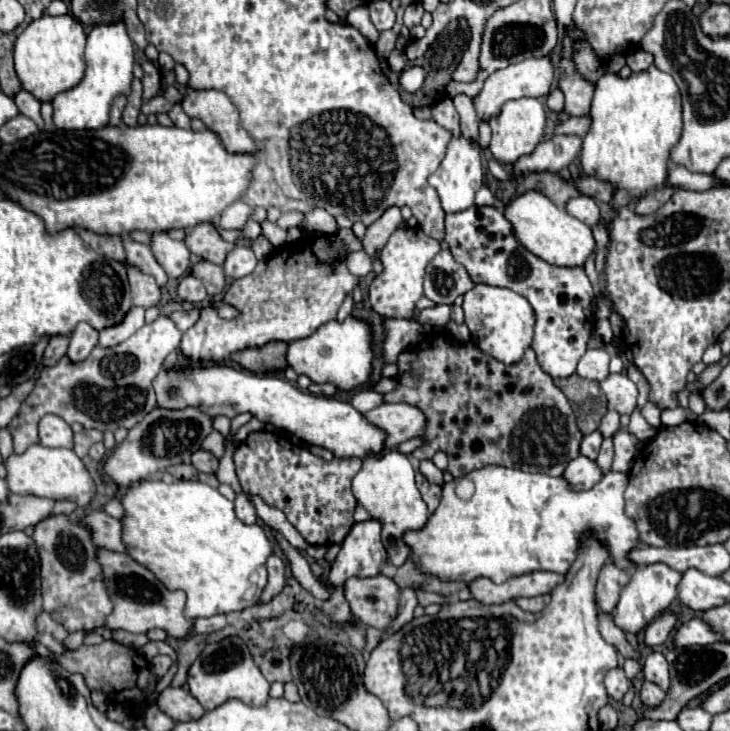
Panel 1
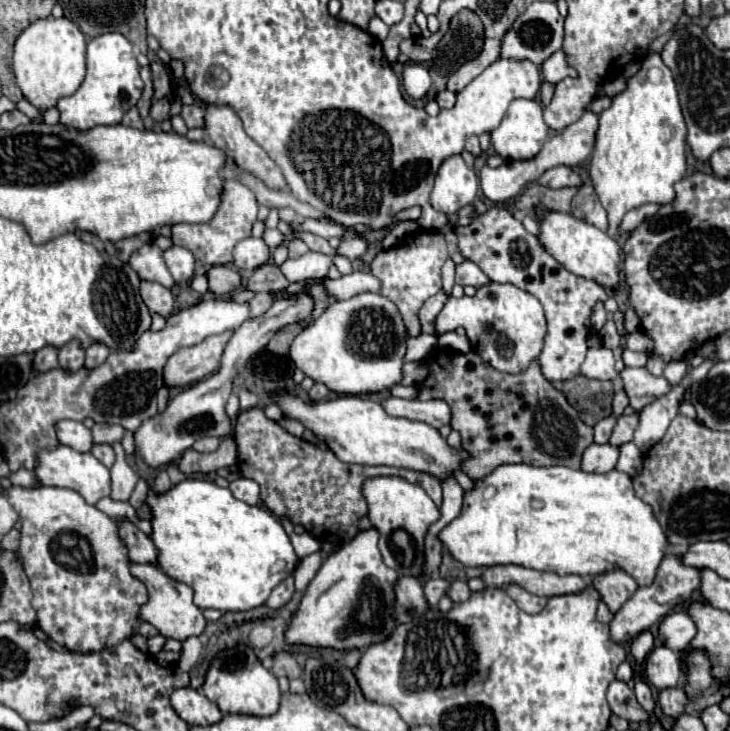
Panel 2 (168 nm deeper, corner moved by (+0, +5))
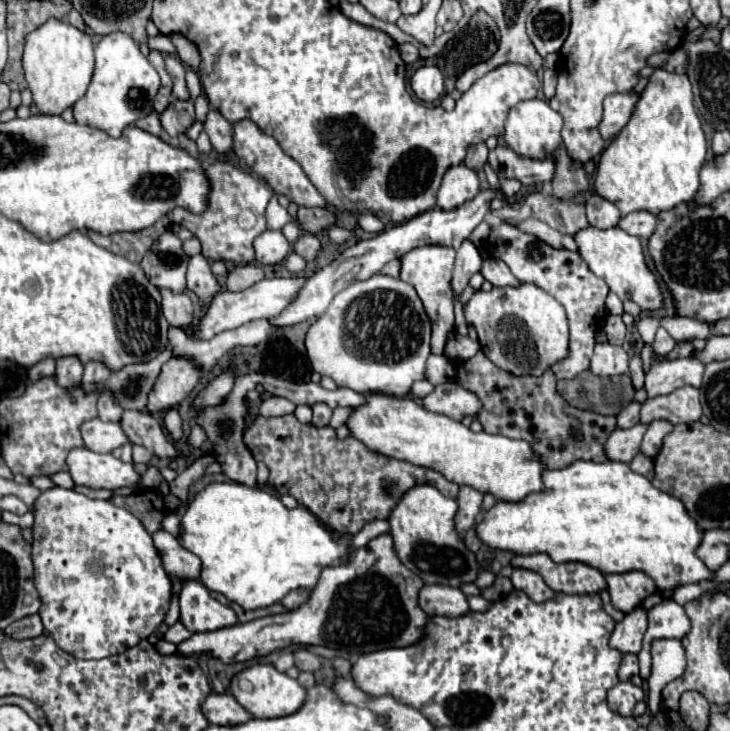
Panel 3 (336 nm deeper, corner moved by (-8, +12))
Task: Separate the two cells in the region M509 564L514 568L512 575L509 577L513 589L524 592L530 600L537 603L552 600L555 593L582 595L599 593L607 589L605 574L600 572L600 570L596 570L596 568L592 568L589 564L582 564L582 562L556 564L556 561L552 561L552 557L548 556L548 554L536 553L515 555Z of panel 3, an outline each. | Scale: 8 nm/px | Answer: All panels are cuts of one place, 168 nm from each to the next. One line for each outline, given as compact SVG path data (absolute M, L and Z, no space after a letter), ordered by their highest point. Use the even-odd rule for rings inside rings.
M544 553L515 555L509 562L513 568L525 568L540 574L554 593L593 594L607 589L605 574L582 562L556 564Z
M514 568L509 579L511 579L513 589L524 592L534 602L547 602L555 596L554 590L548 587L542 576L532 570Z

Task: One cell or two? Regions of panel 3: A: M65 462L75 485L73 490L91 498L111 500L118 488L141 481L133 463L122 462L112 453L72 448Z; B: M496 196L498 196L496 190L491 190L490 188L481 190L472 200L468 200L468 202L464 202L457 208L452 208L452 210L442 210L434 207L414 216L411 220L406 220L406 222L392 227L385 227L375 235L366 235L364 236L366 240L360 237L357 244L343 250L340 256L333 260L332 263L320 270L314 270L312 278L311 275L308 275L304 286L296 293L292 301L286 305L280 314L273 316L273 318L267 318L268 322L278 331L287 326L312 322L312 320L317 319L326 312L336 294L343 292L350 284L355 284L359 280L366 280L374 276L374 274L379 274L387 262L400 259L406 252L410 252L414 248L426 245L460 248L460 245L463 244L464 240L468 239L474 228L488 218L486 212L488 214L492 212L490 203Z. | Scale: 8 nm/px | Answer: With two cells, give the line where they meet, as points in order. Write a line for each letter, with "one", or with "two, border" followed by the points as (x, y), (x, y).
A: two, border (75, 486), (82, 485), (93, 489), (107, 488), (113, 491)
B: one

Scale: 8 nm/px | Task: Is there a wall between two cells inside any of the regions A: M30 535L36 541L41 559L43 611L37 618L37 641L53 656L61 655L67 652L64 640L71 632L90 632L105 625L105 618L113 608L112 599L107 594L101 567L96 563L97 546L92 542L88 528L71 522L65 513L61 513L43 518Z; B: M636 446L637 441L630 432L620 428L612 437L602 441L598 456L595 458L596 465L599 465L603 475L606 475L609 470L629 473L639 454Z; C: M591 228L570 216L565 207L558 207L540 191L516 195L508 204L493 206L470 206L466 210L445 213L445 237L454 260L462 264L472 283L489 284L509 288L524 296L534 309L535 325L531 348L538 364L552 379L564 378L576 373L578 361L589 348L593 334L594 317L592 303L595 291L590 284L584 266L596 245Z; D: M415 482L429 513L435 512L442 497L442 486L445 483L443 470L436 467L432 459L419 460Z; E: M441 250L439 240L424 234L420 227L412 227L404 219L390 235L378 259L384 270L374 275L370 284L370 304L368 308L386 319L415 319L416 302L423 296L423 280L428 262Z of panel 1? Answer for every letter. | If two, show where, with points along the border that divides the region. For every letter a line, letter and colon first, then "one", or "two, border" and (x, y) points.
A: two, border (43, 611), (45, 610), (70, 632)
B: two, border (612, 437), (613, 455), (610, 465), (611, 469)
C: two, border (501, 207), (503, 217), (511, 225), (513, 235), (524, 247), (549, 263), (583, 267)
D: two, border (417, 470), (430, 482), (437, 483), (441, 487)
E: one

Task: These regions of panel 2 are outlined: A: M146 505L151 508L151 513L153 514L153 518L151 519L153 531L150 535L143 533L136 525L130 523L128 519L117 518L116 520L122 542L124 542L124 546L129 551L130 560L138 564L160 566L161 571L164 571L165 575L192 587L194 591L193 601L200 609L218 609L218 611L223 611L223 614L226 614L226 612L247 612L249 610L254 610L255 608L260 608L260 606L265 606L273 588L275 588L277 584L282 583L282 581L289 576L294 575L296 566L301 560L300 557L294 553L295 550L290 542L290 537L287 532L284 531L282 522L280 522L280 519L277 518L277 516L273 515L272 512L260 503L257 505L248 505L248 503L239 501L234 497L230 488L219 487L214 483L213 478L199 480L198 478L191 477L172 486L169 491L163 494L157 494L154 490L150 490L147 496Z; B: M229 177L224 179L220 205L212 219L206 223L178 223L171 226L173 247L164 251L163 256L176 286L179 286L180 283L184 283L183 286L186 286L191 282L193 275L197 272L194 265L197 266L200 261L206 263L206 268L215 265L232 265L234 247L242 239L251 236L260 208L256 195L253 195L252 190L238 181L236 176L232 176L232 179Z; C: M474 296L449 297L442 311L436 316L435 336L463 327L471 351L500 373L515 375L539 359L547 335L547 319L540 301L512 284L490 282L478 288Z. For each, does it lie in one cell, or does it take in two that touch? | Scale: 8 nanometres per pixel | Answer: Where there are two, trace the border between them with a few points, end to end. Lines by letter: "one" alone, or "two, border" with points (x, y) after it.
A: two, border (149, 535), (158, 552), (158, 565)
B: two, border (173, 245), (178, 244), (186, 248), (194, 257), (196, 263)
C: one

